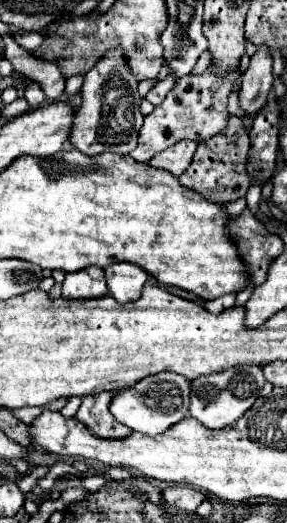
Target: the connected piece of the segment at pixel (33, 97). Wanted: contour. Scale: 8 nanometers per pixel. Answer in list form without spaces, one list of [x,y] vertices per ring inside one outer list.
[[[29,82],[27,90],[25,90],[25,100],[29,104],[29,108],[37,108],[45,102],[45,94],[41,90],[41,86],[37,82]]]

